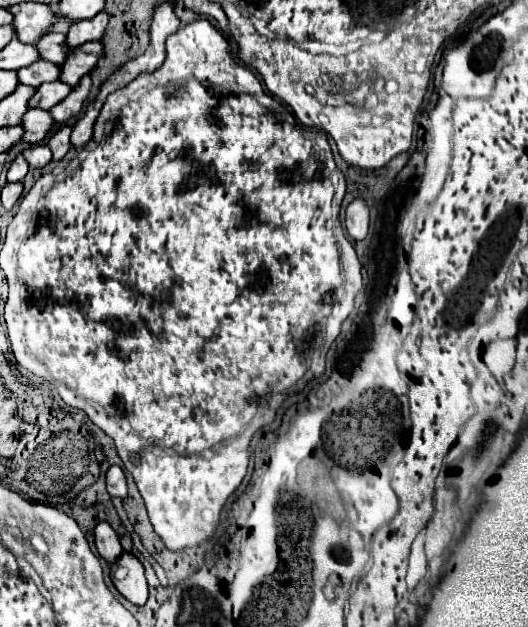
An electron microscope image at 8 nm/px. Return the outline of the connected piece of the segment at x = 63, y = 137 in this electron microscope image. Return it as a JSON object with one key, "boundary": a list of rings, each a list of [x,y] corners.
{"boundary":[[[64,125],[64,127],[60,127],[58,131],[54,131],[54,133],[50,135],[48,147],[52,149],[54,161],[64,159],[64,155],[70,151],[70,147],[72,147],[72,143],[70,143],[70,133],[72,133],[72,127]]]}

